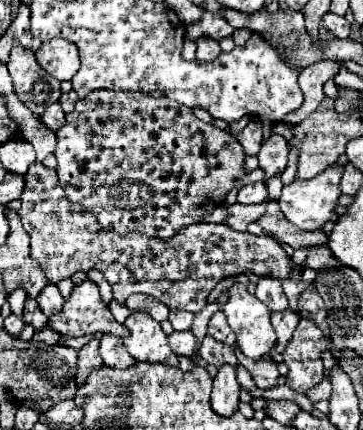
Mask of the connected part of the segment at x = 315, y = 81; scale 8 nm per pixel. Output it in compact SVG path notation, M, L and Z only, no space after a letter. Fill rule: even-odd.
M319 61L307 69L303 69L299 75L299 85L305 95L305 101L295 113L289 113L281 123L283 125L299 125L305 117L309 117L325 97L323 83L333 79L339 69L341 69L341 65L335 61Z

